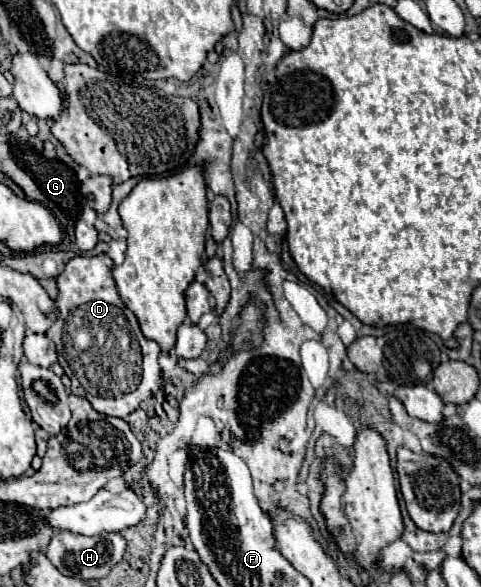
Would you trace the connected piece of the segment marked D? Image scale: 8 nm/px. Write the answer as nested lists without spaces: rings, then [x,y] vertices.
[[[106,253],[94,255],[94,257],[74,257],[68,261],[58,281],[58,297],[54,301],[58,317],[48,329],[48,337],[56,343],[58,361],[64,367],[66,375],[72,381],[70,391],[78,397],[84,397],[90,401],[90,405],[104,415],[114,417],[126,417],[134,409],[140,407],[142,401],[150,399],[162,383],[160,377],[160,347],[156,341],[146,339],[138,327],[136,315],[122,303],[116,283],[112,279],[112,259]]]

